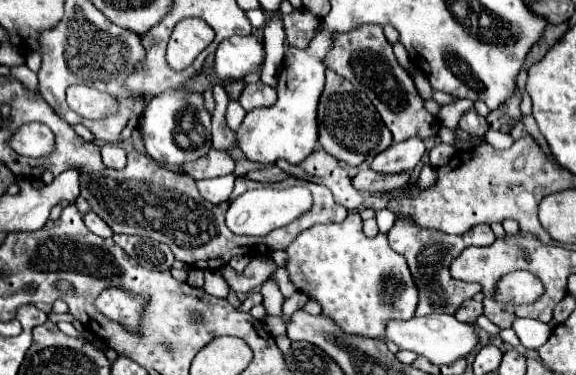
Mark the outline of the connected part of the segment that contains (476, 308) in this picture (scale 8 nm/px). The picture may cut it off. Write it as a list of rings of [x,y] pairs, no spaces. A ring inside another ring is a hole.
[[[468,299],[464,301],[464,304],[456,310],[454,314],[457,320],[462,322],[476,323],[477,318],[483,314],[483,305],[481,302],[477,302],[474,299]]]

